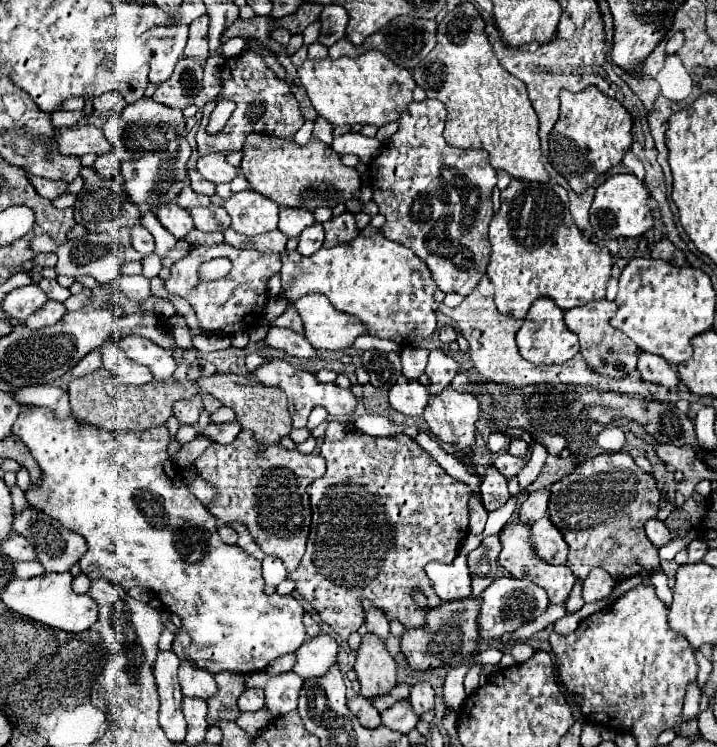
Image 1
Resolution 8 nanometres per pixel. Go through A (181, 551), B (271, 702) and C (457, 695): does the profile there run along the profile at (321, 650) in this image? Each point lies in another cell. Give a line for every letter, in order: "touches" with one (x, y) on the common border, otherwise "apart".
A: touches (301, 645)
B: touches (297, 674)
C: apart

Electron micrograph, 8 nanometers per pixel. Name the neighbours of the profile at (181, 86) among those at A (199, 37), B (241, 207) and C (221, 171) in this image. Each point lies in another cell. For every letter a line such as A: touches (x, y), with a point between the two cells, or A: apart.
A: touches (193, 58)
B: apart
C: apart

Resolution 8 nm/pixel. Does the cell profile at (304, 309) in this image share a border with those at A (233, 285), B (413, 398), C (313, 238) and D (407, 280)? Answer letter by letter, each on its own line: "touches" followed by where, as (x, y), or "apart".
A: apart
B: apart
C: apart
D: touches (333, 306)

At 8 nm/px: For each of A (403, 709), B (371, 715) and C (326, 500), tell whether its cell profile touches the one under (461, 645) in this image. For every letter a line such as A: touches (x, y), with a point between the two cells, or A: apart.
A: apart
B: apart
C: touches (421, 625)

